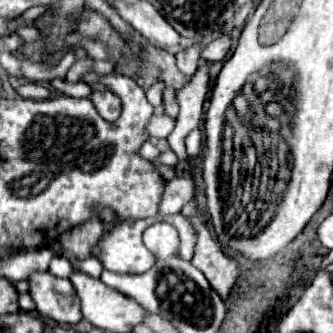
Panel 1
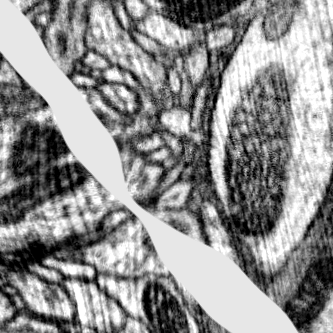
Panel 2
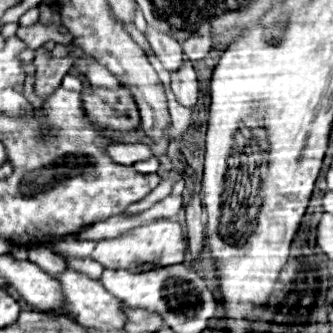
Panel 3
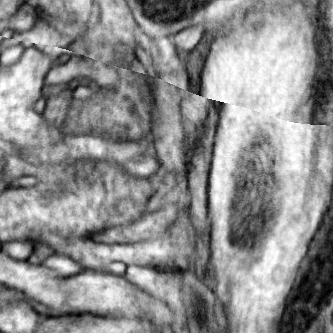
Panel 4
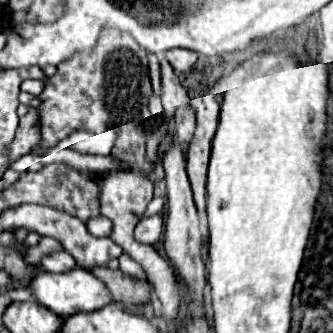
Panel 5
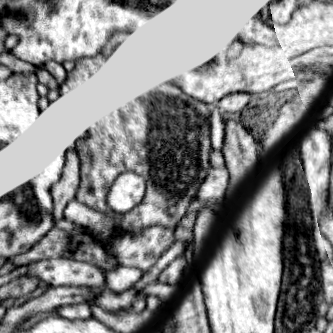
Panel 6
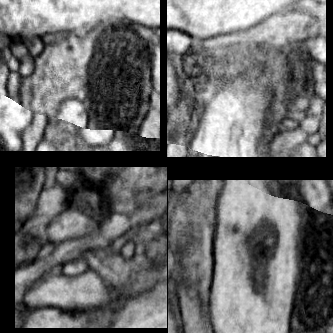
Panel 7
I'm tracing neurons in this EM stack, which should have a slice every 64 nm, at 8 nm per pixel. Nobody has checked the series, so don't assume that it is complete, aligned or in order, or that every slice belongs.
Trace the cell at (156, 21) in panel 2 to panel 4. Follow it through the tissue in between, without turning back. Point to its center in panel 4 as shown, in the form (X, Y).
(164, 57)

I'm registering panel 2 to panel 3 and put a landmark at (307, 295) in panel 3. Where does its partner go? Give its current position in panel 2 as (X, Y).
(322, 275)

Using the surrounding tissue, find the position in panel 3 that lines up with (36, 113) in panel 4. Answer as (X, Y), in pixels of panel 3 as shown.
(23, 96)

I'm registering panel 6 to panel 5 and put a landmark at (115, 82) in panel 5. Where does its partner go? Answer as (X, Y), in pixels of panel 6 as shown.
(166, 131)

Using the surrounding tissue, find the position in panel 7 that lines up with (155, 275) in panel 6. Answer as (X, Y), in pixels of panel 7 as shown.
(142, 227)

